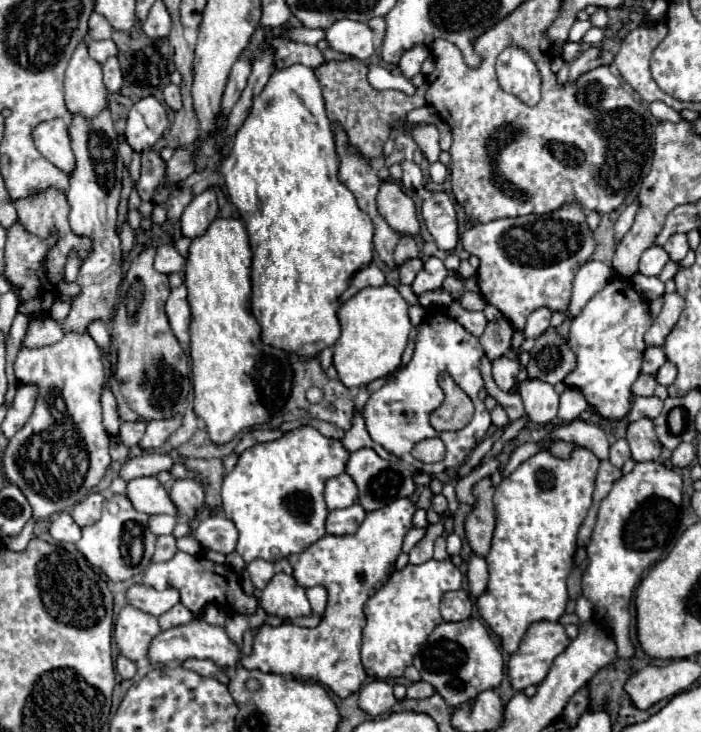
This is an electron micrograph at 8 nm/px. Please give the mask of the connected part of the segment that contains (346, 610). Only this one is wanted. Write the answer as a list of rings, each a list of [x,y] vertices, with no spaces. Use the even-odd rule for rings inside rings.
[[[409,498],[395,500],[377,512],[369,512],[355,534],[327,534],[311,544],[305,552],[289,554],[287,560],[293,566],[293,576],[299,584],[305,584],[305,588],[325,586],[329,590],[325,616],[315,628],[299,628],[293,624],[281,624],[273,628],[263,624],[255,634],[253,654],[245,656],[241,664],[261,672],[319,682],[339,698],[347,698],[357,692],[367,678],[359,656],[361,632],[365,628],[363,606],[393,574],[395,560],[401,554],[403,538],[413,526],[411,518],[415,510],[417,508]]]

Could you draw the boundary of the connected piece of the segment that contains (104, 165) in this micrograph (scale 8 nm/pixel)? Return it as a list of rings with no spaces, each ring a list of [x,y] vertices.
[[[105,110],[97,120],[73,120],[69,124],[69,134],[73,142],[73,152],[77,158],[77,166],[69,178],[69,192],[67,200],[71,206],[69,224],[73,234],[85,236],[91,240],[91,252],[83,260],[83,266],[77,276],[77,284],[81,292],[73,298],[71,312],[63,322],[53,318],[37,318],[29,326],[29,332],[23,340],[25,346],[49,346],[61,340],[67,332],[87,332],[89,322],[101,320],[111,322],[115,304],[117,304],[117,290],[123,280],[123,252],[121,240],[117,230],[117,208],[121,202],[121,180],[123,180],[123,160],[119,156],[119,142],[117,132],[113,128],[113,120],[109,110]]]

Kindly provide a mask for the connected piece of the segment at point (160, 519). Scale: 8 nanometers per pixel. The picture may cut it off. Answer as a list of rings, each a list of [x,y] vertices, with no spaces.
[[[159,514],[159,516],[149,516],[149,528],[153,534],[161,536],[161,534],[171,534],[173,528],[177,524],[175,516],[167,516],[167,514]]]

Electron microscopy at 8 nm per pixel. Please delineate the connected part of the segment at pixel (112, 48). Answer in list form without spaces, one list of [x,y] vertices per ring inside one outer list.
[[[89,40],[87,42],[87,48],[89,48],[89,56],[97,62],[105,62],[109,56],[117,56],[117,46],[113,40]]]

